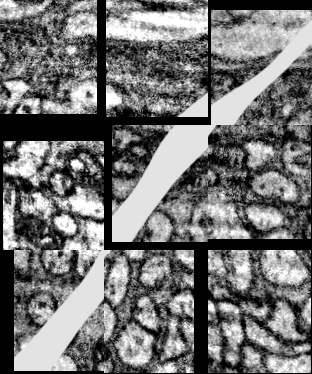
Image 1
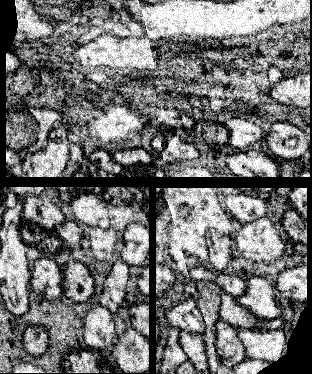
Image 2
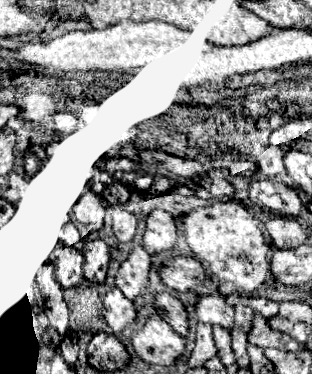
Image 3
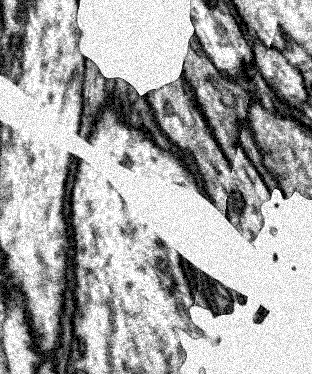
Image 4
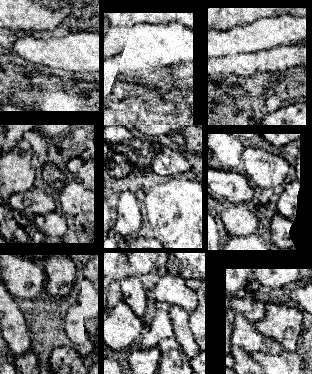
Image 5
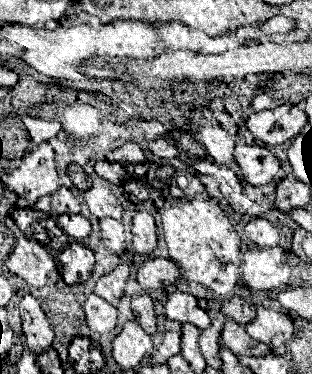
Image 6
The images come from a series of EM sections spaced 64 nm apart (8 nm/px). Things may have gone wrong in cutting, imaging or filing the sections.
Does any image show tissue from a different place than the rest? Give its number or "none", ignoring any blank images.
4

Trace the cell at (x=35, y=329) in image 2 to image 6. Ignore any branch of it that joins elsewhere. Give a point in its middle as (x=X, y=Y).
(x=50, y=364)

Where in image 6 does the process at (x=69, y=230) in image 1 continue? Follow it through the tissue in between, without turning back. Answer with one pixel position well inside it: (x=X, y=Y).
(x=73, y=225)

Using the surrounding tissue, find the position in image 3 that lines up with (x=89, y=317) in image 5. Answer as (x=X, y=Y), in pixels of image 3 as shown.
(x=117, y=325)

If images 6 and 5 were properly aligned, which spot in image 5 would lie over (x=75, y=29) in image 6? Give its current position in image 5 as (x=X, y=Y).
(x=82, y=36)

